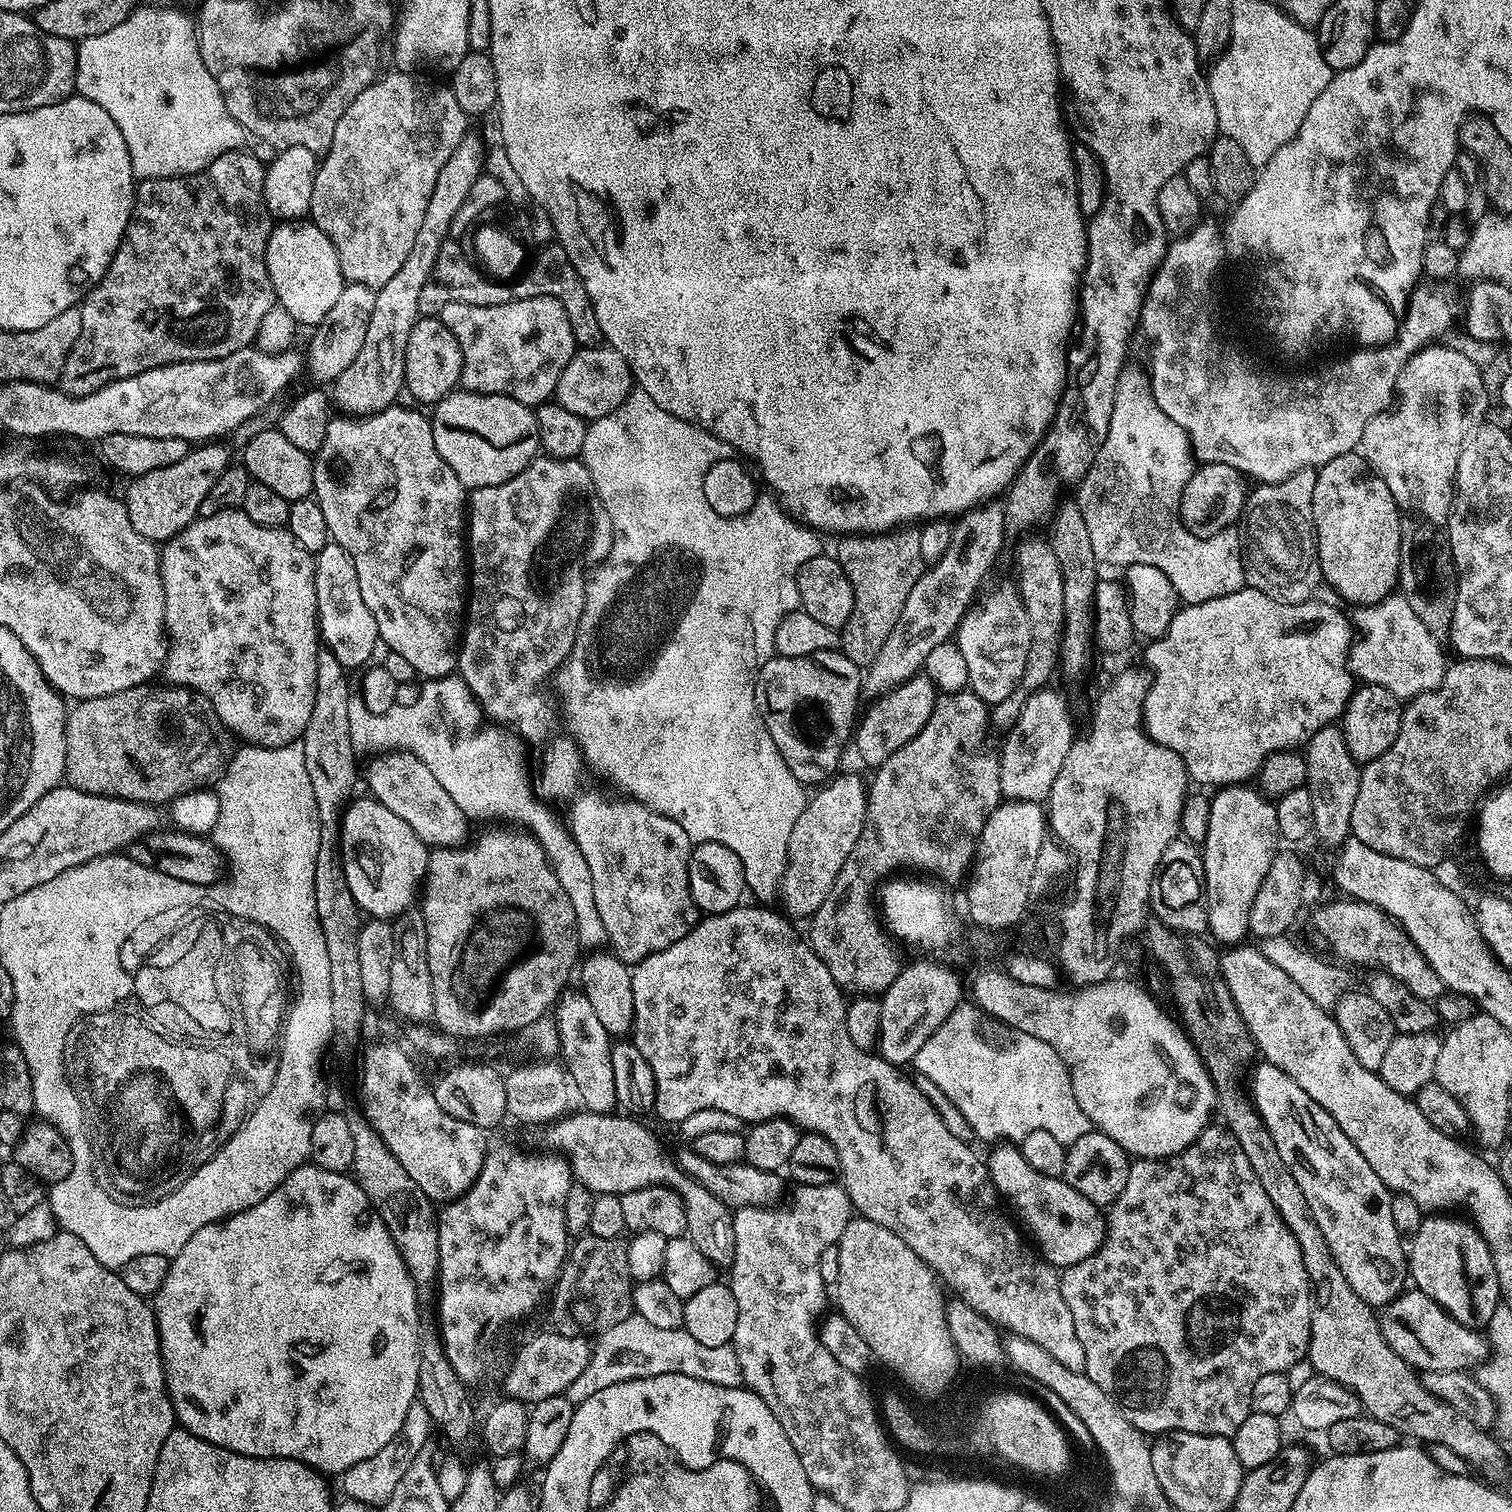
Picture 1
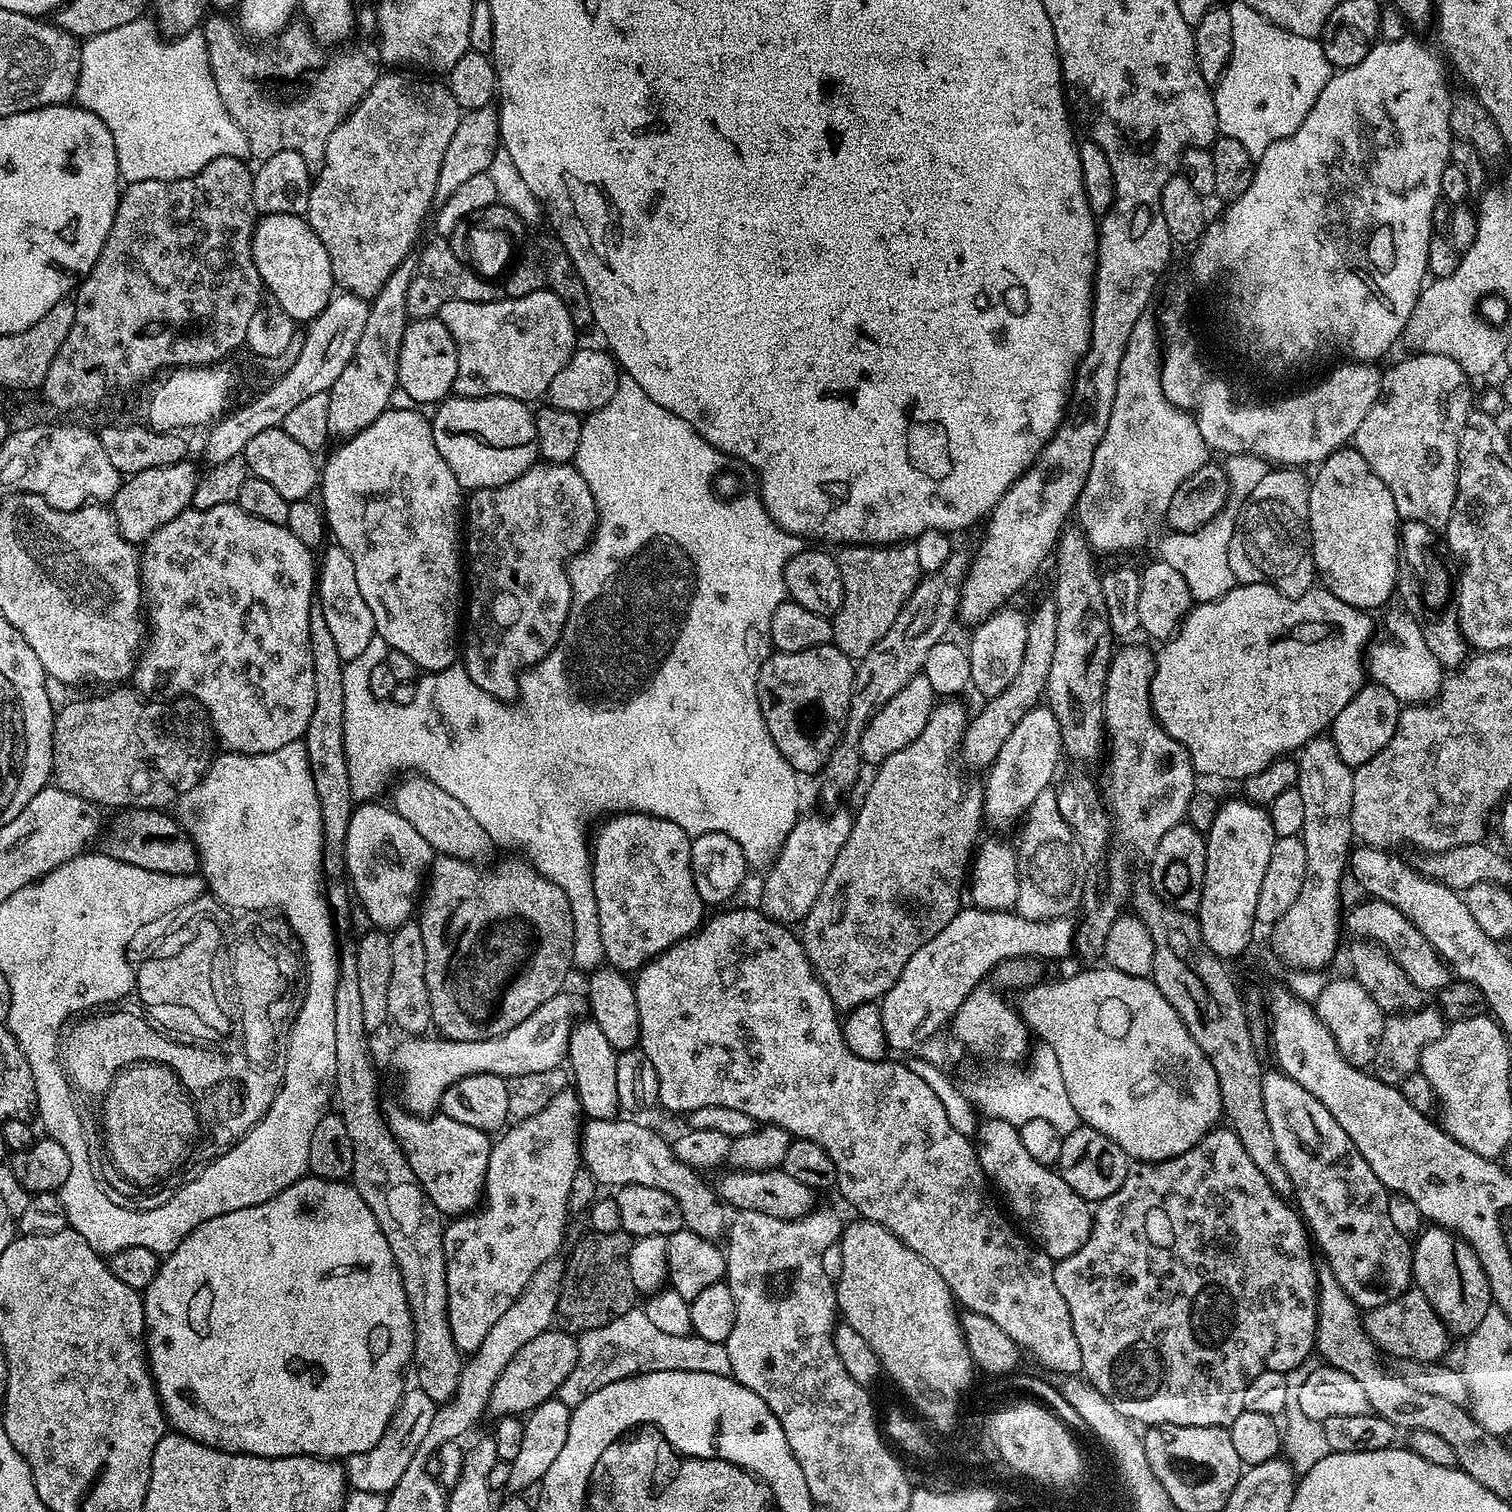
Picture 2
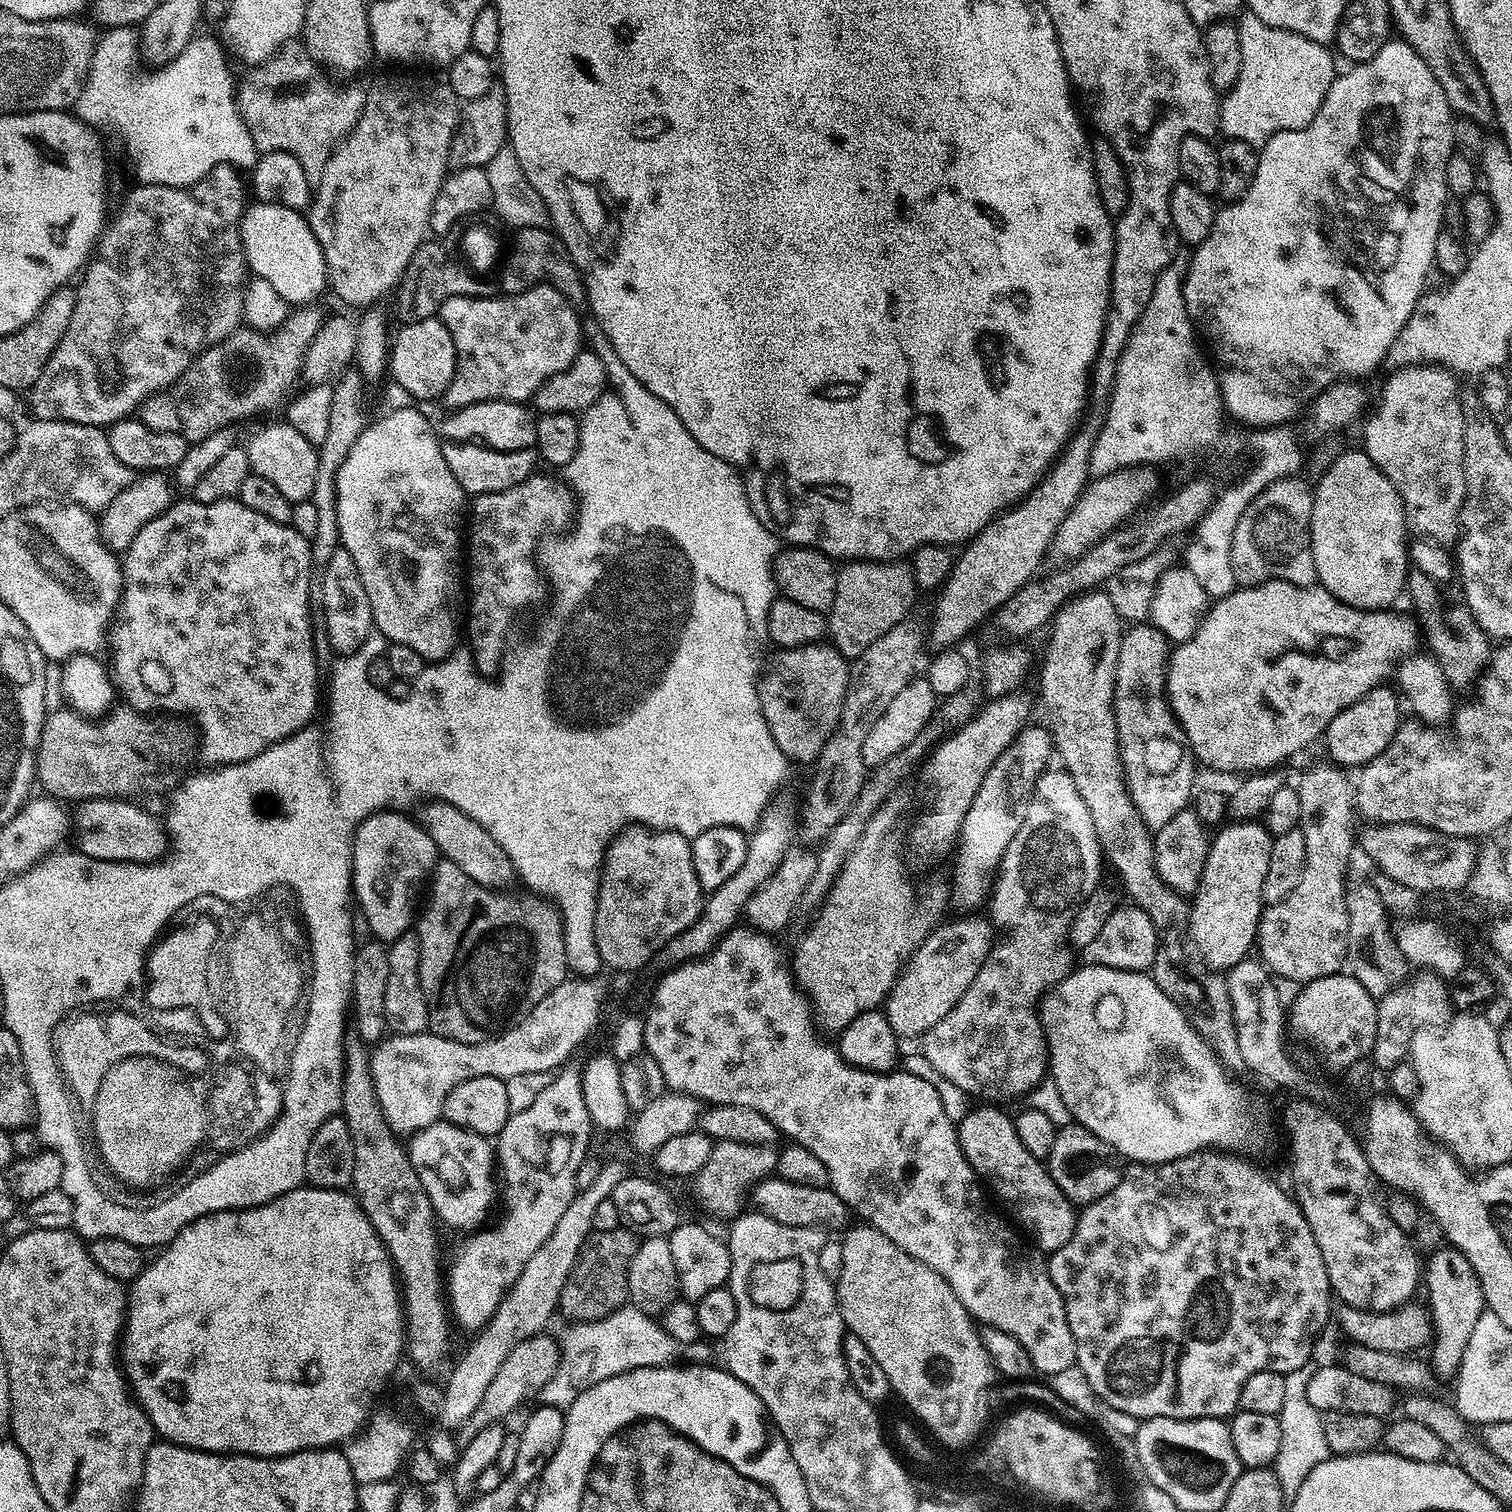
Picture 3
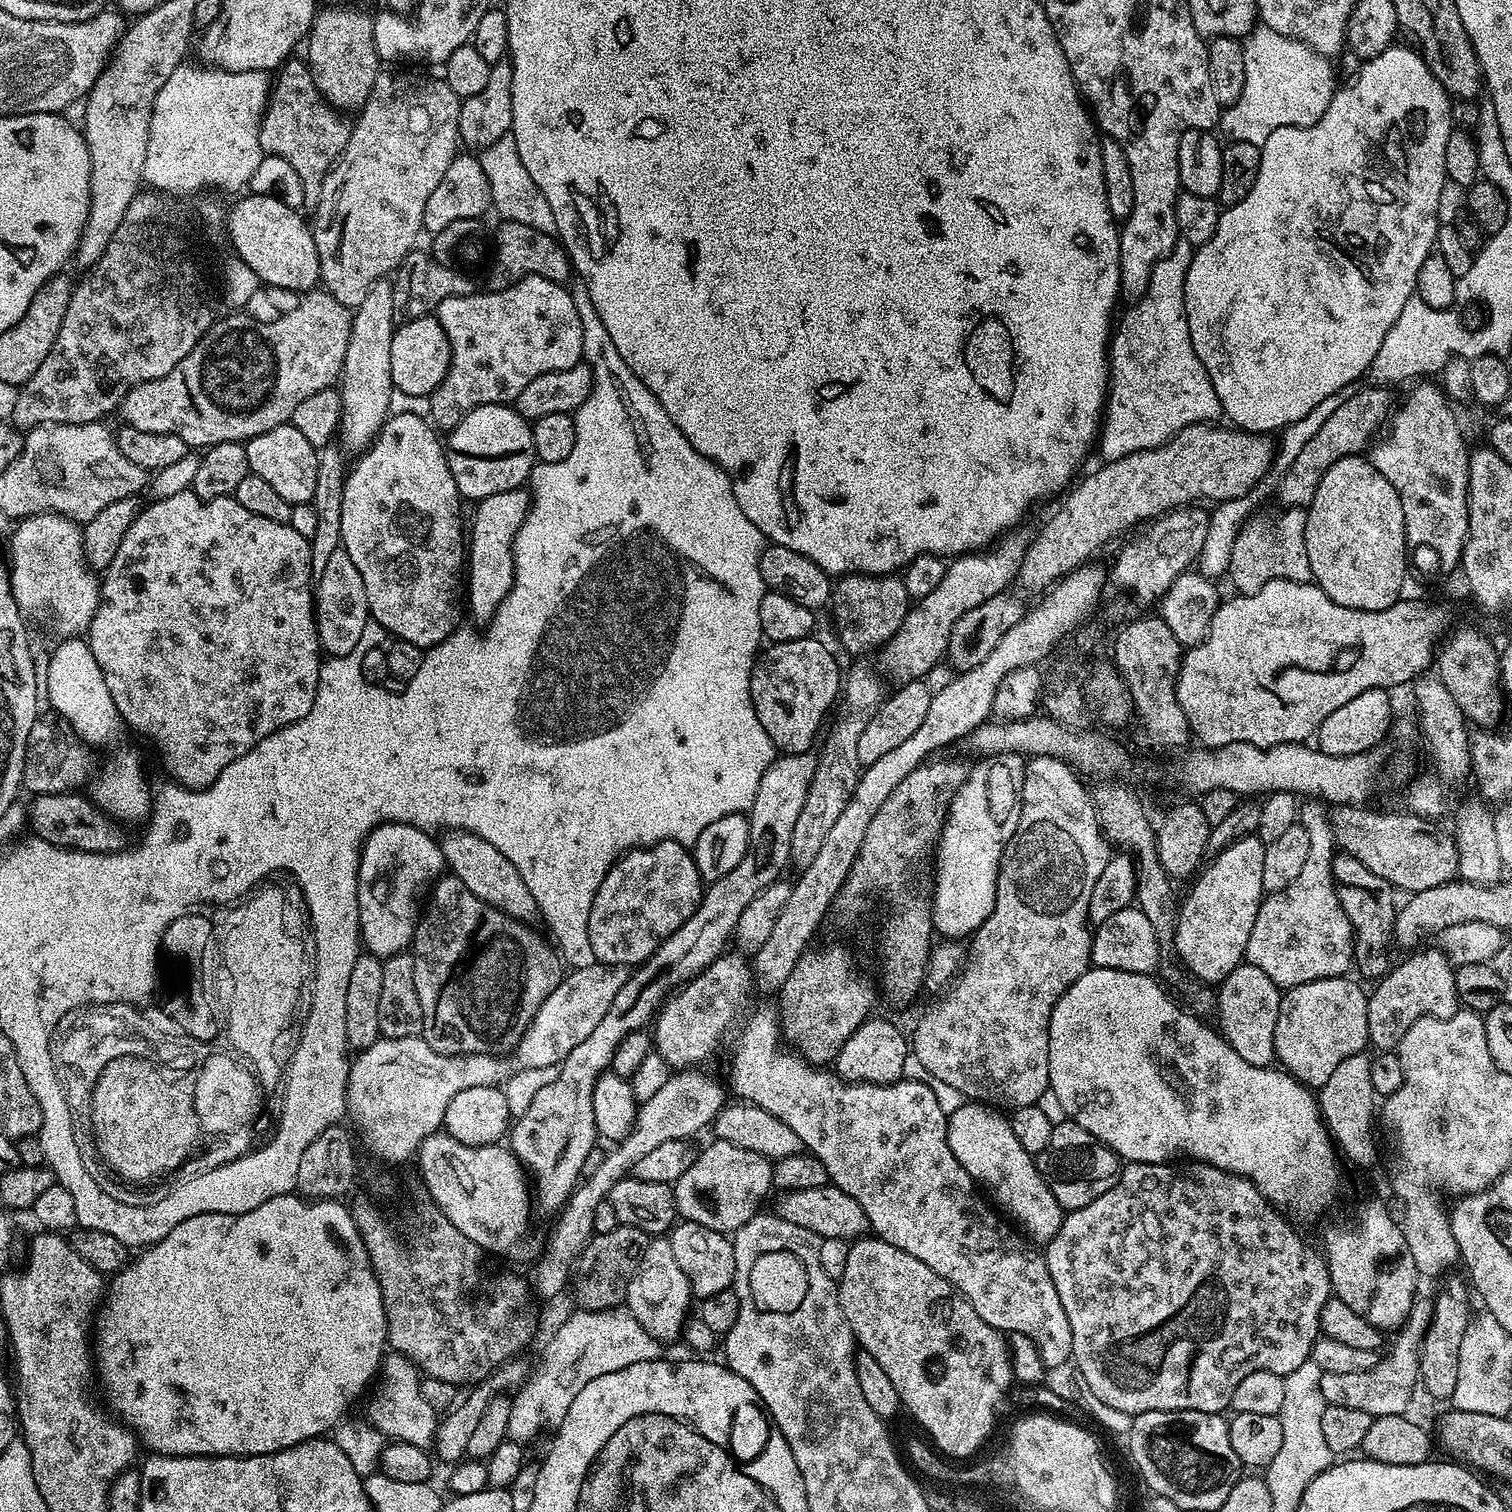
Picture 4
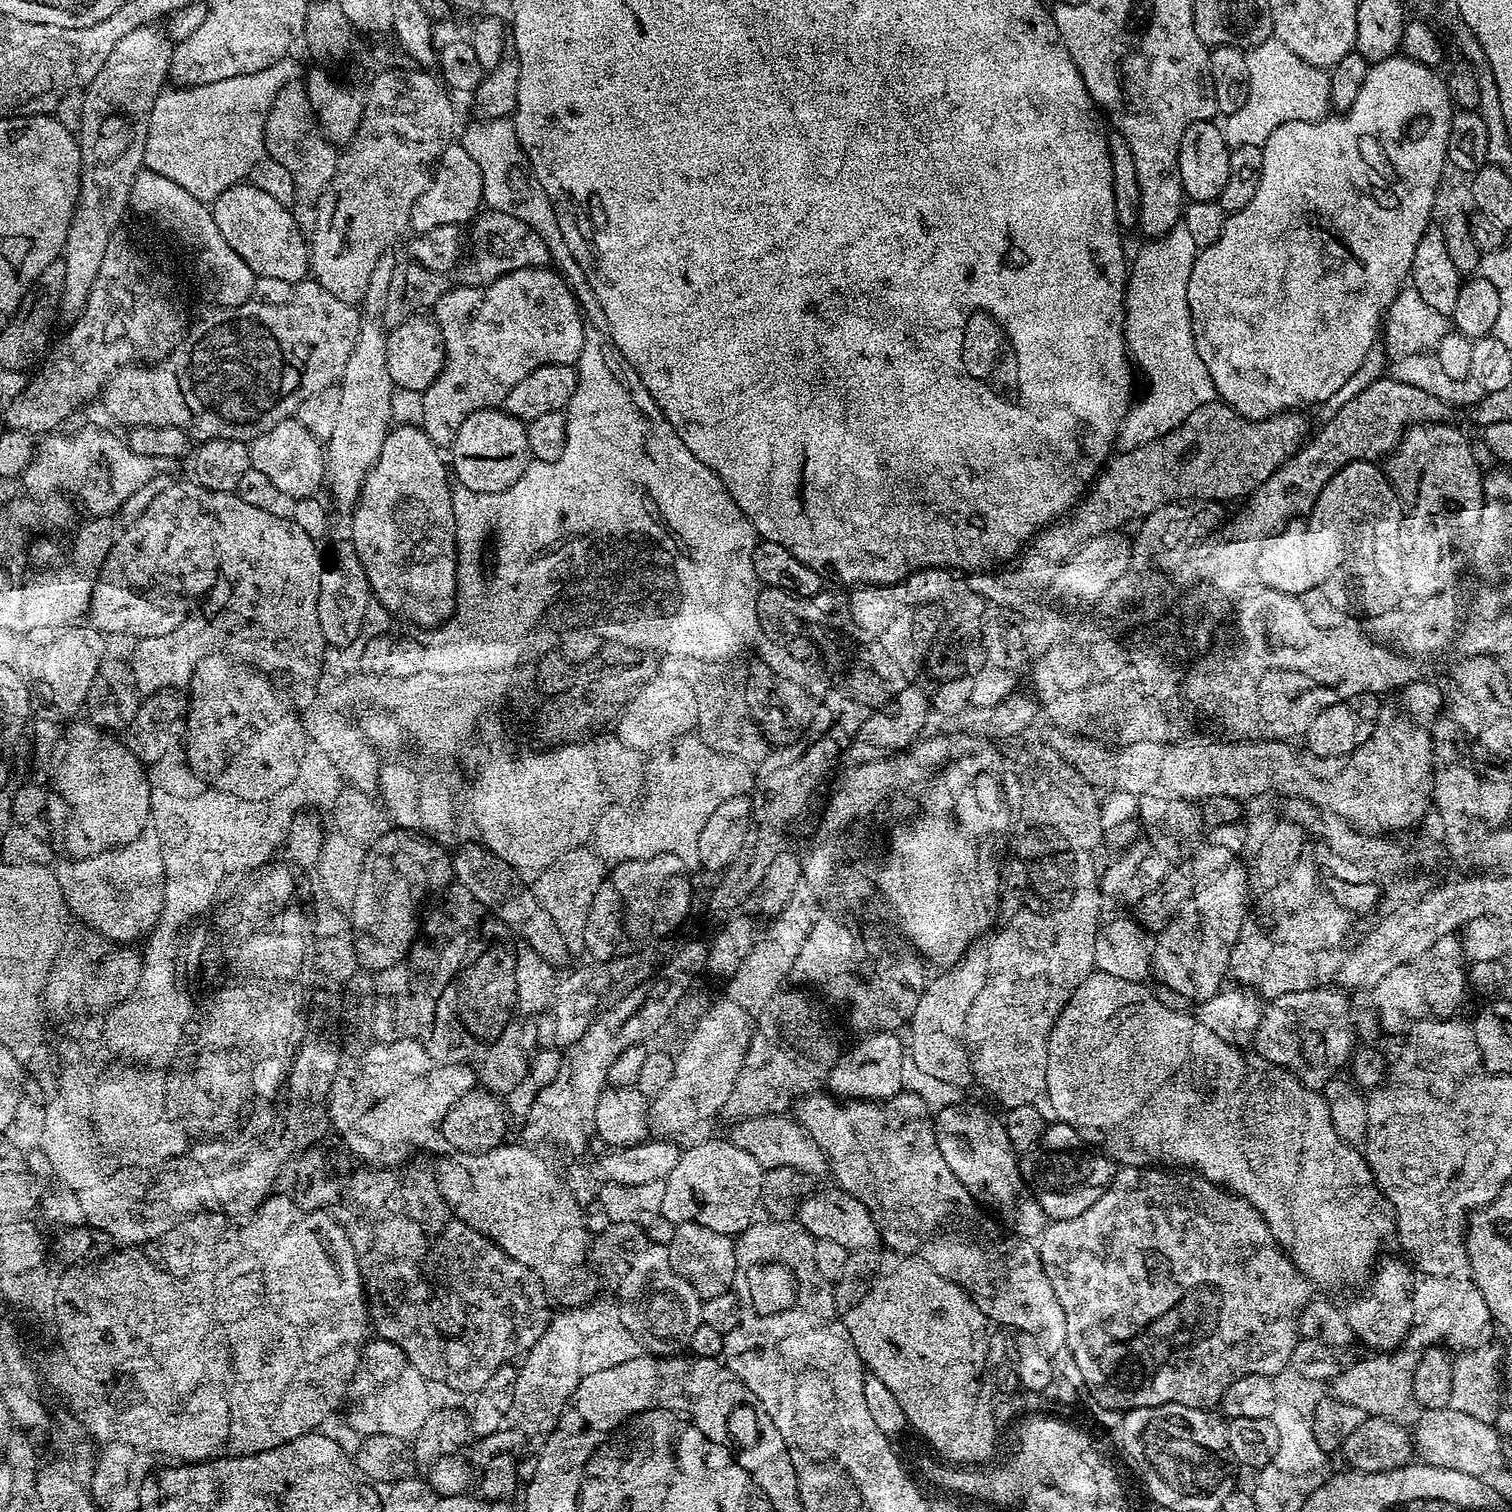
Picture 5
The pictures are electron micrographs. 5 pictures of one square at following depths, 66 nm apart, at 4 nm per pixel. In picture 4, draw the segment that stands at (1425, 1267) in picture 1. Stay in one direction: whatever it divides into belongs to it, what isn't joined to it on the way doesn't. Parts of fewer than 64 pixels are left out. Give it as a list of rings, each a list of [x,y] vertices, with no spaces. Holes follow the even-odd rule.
[[[1451,1276],[1443,1281],[1444,1289],[1436,1296],[1432,1325],[1424,1335],[1424,1347],[1420,1350],[1419,1383],[1434,1399],[1444,1402],[1451,1401],[1454,1385],[1458,1383],[1458,1350],[1462,1350],[1464,1331],[1468,1329],[1473,1315],[1472,1308],[1468,1305],[1469,1285],[1463,1279],[1460,1281],[1458,1277]]]

